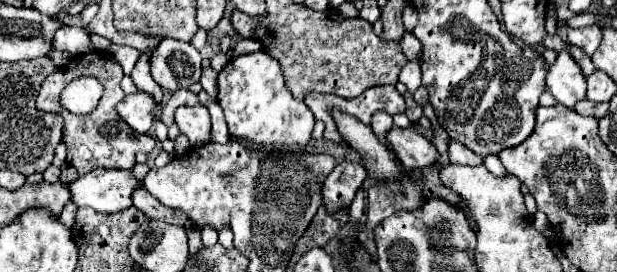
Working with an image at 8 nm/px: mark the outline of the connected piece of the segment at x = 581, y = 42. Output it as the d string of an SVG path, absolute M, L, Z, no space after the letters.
M597 25L595 27L583 27L583 29L569 29L567 37L569 37L571 45L581 47L591 57L601 43L601 29Z

